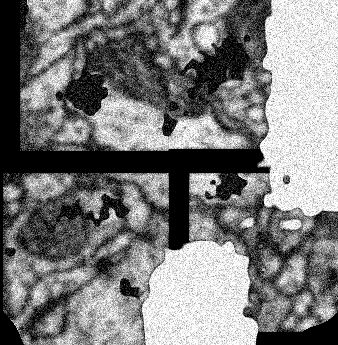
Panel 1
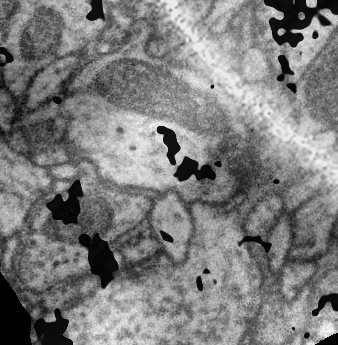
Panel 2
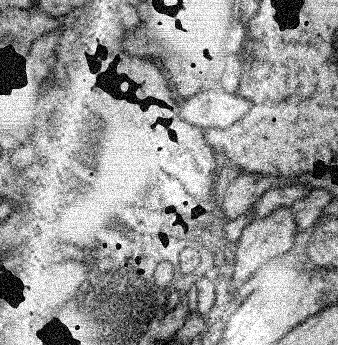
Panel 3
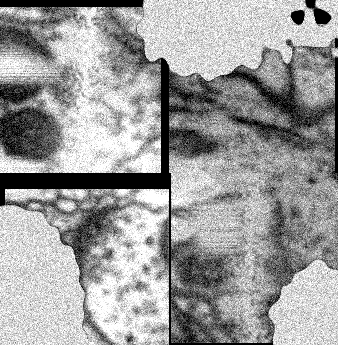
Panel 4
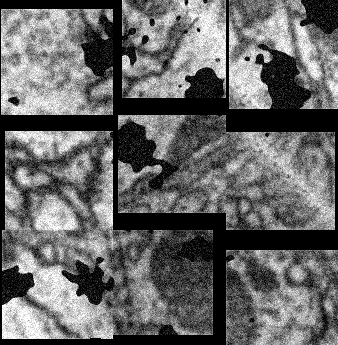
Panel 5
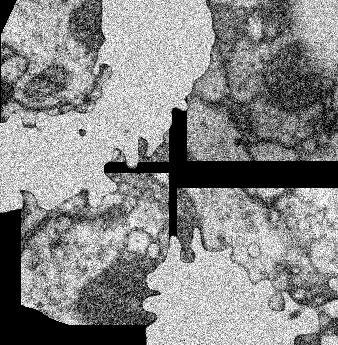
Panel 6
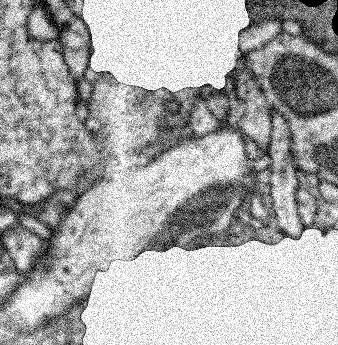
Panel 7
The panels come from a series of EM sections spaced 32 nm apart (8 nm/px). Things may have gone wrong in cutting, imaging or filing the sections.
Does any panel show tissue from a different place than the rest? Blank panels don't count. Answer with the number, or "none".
4

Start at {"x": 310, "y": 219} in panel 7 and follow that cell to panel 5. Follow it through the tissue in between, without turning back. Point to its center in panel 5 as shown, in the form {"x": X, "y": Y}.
{"x": 316, "y": 163}

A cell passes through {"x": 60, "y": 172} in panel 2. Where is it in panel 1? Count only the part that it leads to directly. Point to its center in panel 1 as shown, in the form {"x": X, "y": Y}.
{"x": 10, "y": 193}

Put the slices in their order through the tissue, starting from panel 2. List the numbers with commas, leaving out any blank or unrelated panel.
2, 3, 5, 1, 6, 7

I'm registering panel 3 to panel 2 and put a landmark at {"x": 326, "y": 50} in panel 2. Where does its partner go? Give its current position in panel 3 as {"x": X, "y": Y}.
{"x": 77, "y": 301}

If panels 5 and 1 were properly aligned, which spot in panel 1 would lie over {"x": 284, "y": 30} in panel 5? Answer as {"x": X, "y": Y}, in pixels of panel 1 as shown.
{"x": 37, "y": 87}

